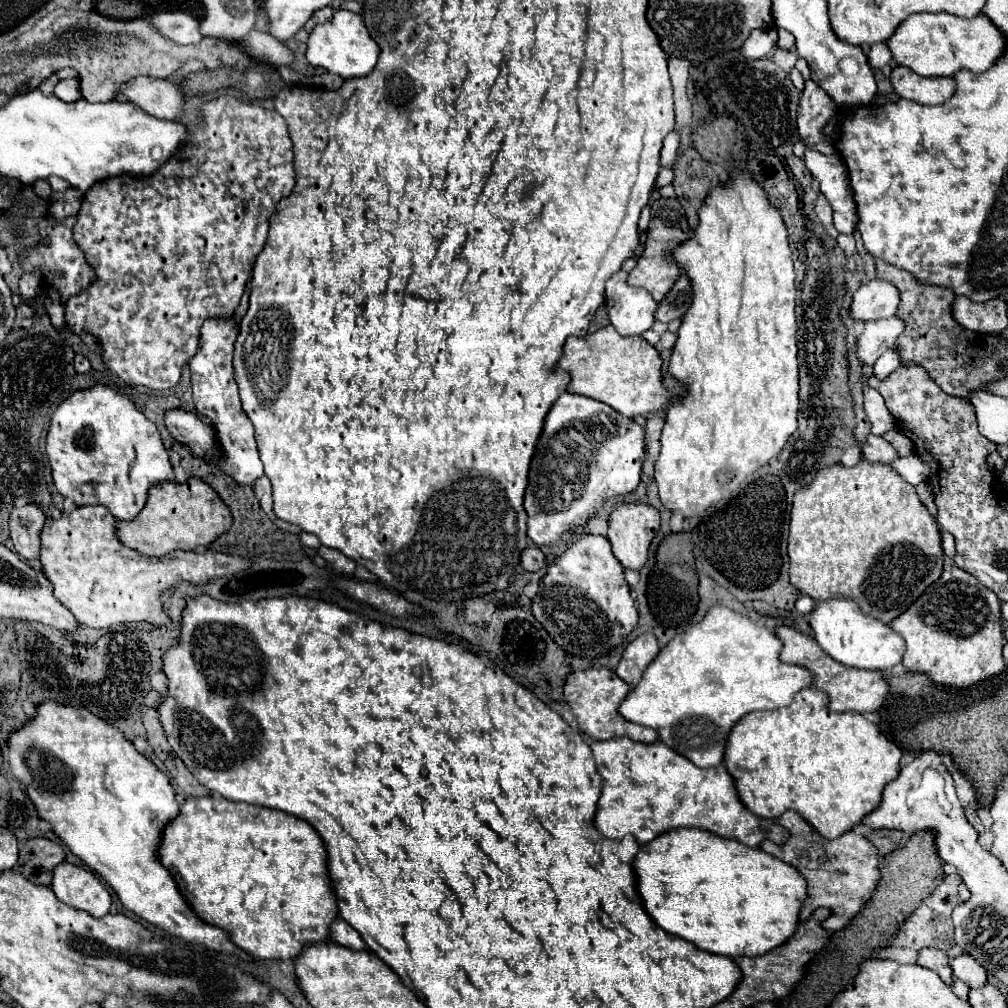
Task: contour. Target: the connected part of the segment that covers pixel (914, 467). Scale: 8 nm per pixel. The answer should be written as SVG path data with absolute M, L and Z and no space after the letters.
M896 458L892 462L892 468L912 486L928 480L928 466L920 458Z

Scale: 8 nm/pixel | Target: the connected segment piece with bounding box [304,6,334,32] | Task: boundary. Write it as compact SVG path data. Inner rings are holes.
M326 6L326 8L320 8L320 10L316 10L314 14L312 14L312 18L306 22L306 26L304 26L304 30L306 32L310 32L316 24L322 24L322 22L326 22L326 20L330 20L332 18L332 14L334 14L334 10L330 8L330 6Z

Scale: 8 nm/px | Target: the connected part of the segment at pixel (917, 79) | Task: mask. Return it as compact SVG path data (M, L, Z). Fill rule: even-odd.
M904 66L892 70L890 82L900 98L932 106L944 104L956 90L954 78L922 78Z

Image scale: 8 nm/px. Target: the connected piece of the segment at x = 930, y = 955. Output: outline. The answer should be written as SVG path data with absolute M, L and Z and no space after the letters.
M924 948L918 954L918 964L924 966L924 968L928 968L928 970L934 970L944 980L944 984L952 986L954 980L952 980L952 970L950 970L946 952L942 952L938 948Z

